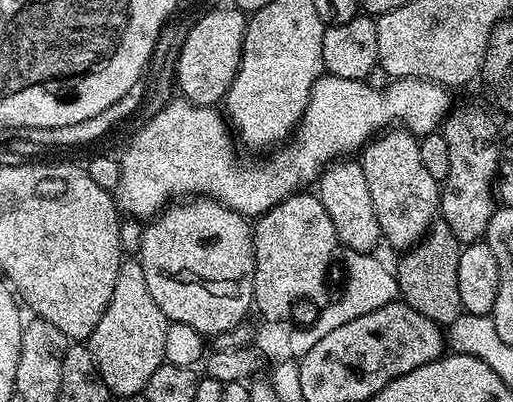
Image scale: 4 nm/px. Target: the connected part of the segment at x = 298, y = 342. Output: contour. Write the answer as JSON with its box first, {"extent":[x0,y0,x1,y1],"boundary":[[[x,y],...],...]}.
{"extent":[255,251,399,361],"boundary":[[[352,251],[346,252],[344,254],[345,257],[345,290],[342,291],[341,294],[338,295],[337,298],[334,299],[333,302],[330,303],[329,306],[322,308],[320,312],[317,314],[317,318],[313,323],[310,325],[302,325],[300,327],[290,327],[291,329],[285,329],[289,327],[274,327],[272,324],[265,323],[262,324],[262,329],[259,328],[256,330],[255,333],[255,343],[256,346],[264,353],[264,351],[269,354],[273,355],[277,361],[288,361],[290,359],[300,359],[304,357],[305,353],[307,351],[311,351],[311,347],[315,347],[315,343],[319,343],[319,339],[323,339],[323,335],[331,335],[331,331],[335,331],[335,327],[343,327],[343,323],[351,323],[351,319],[359,319],[359,315],[367,315],[367,311],[379,311],[379,307],[383,307],[387,303],[391,303],[392,301],[398,300],[399,294],[397,292],[397,273],[394,272],[394,270],[389,270],[387,266],[384,265],[383,262],[380,261],[379,258],[377,258],[377,255],[374,255],[373,253],[355,253]]]}

